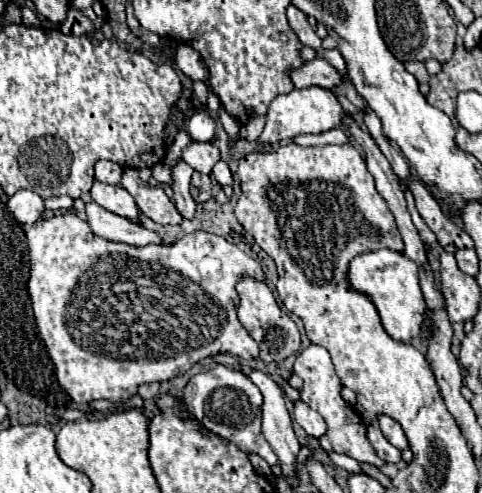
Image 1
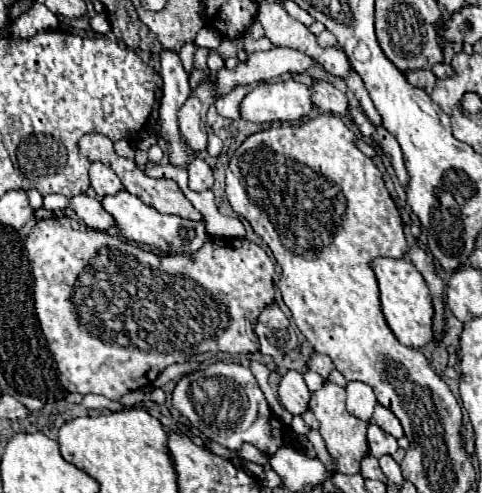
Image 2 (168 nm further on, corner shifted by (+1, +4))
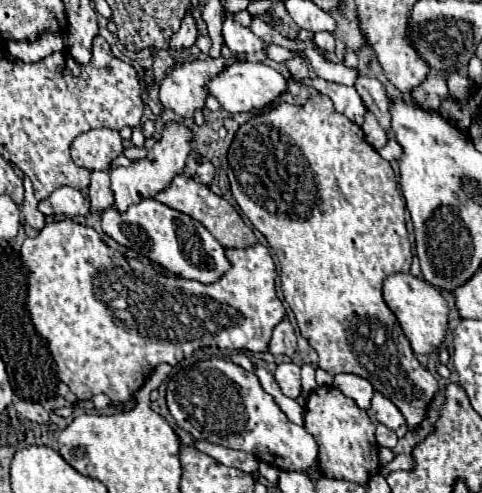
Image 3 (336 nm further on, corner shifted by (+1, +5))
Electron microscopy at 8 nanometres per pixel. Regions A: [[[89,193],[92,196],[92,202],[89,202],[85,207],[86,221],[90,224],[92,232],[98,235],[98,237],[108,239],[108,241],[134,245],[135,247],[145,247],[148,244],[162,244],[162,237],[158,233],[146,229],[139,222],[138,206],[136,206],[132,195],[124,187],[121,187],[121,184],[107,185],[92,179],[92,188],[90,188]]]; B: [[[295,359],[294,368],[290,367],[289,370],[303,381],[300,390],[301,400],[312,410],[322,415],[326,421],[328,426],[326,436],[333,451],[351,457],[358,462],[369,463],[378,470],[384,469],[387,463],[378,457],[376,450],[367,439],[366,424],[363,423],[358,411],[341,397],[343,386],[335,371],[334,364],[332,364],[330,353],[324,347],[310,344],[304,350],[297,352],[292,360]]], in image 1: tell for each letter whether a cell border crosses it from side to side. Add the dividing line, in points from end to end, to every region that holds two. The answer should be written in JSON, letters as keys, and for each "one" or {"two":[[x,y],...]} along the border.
{"A":{"two":[[92,200],[111,212],[138,222]]},"B":"one"}

